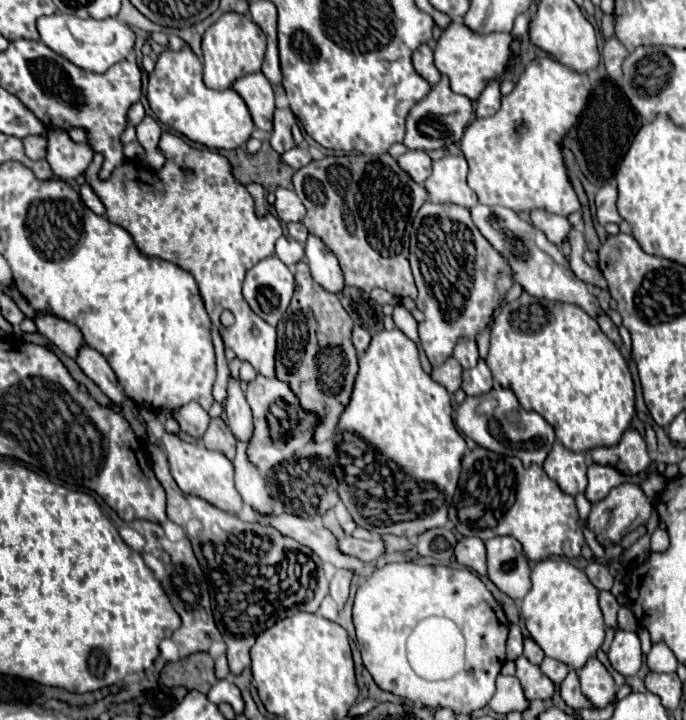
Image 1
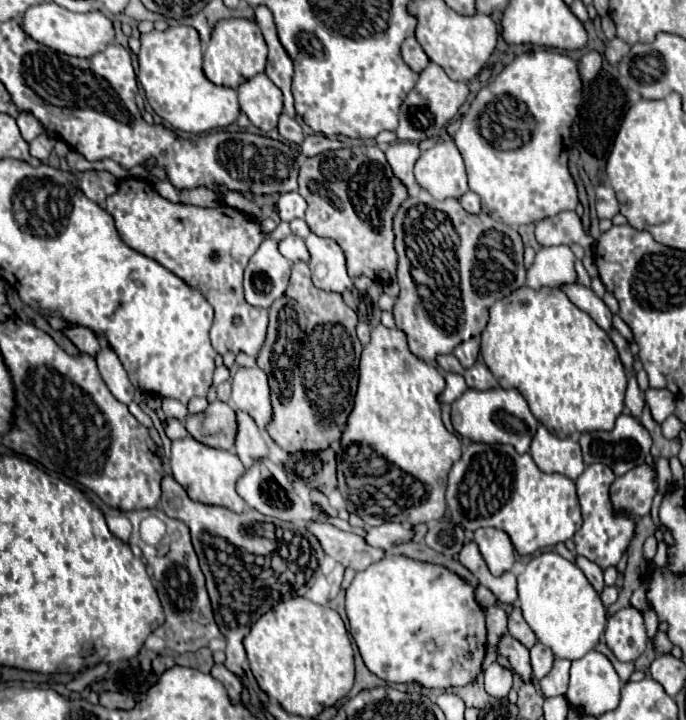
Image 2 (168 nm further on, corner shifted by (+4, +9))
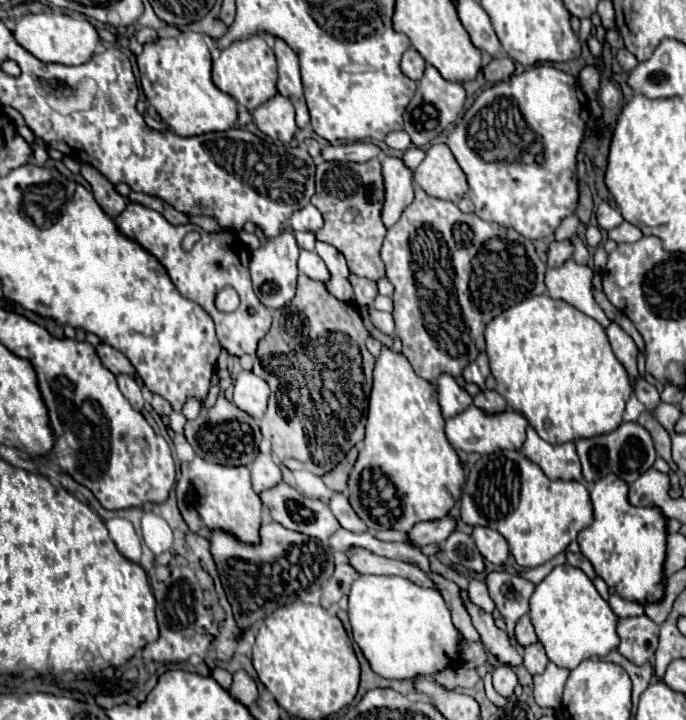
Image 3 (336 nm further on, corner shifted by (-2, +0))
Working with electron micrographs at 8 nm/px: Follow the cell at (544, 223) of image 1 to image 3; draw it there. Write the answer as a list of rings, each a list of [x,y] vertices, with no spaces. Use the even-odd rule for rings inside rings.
[[[570,238],[566,240],[552,240],[548,246],[548,266],[562,266],[574,252],[574,244]]]

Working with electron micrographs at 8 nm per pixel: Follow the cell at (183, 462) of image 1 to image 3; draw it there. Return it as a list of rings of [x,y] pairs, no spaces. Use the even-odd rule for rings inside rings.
[[[196,456],[190,462],[180,466],[180,480],[176,484],[176,498],[178,508],[194,532],[200,526],[204,528],[222,528],[238,536],[242,542],[256,544],[260,540],[260,516],[262,516],[262,502],[260,496],[252,490],[250,472],[246,466],[220,466],[202,460]]]

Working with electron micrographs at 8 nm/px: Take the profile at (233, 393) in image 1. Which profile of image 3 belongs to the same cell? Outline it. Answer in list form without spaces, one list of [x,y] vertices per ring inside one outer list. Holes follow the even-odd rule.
[[[260,452],[256,456],[256,460],[252,462],[250,474],[252,474],[252,486],[258,494],[266,488],[272,488],[274,484],[278,484],[282,480],[280,466],[272,460],[270,454],[264,454],[264,452]]]

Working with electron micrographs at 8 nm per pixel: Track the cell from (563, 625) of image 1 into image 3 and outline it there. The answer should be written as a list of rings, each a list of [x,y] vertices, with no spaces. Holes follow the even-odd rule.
[[[568,564],[556,566],[536,584],[530,596],[530,618],[548,658],[568,670],[574,670],[584,660],[606,656],[610,650],[618,648],[620,642],[616,634],[618,616],[598,594],[592,580],[580,568]]]

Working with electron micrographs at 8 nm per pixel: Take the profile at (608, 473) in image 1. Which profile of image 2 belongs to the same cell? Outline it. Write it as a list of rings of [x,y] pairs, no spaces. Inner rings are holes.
[[[592,463],[584,469],[584,473],[576,479],[576,489],[578,489],[578,499],[582,507],[582,527],[574,533],[574,543],[576,543],[576,553],[584,555],[586,559],[594,561],[600,569],[614,567],[620,557],[628,551],[630,541],[634,539],[636,533],[636,523],[626,511],[616,511],[610,501],[610,485],[616,479],[612,469],[604,463]]]

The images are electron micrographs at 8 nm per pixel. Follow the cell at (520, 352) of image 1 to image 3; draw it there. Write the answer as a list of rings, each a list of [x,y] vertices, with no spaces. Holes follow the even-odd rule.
[[[546,294],[530,296],[496,316],[486,326],[484,338],[490,370],[496,378],[496,390],[504,396],[506,404],[522,412],[534,430],[544,440],[550,440],[550,444],[608,434],[622,424],[624,406],[632,396],[630,376],[622,362],[614,356],[604,328],[572,304],[550,300]]]

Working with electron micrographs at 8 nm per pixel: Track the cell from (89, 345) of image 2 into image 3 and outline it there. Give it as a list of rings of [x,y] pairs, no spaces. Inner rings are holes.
[[[102,342],[102,344],[96,346],[96,354],[102,360],[104,368],[108,368],[112,374],[130,374],[130,376],[134,374],[130,360],[126,356],[122,356],[118,350],[114,350],[112,346]]]

